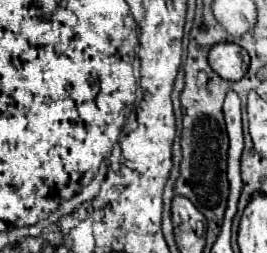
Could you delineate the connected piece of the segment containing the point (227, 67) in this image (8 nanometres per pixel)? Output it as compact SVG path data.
M217 44L209 52L209 64L221 78L237 82L247 74L249 54L237 44Z

